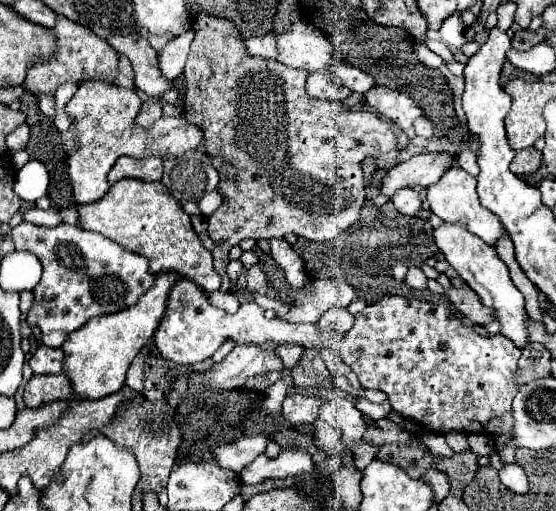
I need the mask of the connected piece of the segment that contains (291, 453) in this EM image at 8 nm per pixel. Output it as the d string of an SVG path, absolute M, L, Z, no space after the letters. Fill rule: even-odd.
M282 448L278 458L268 458L266 454L260 454L254 462L242 468L240 478L244 484L258 484L266 478L290 478L300 474L312 474L314 466L316 464L308 452L298 448Z

